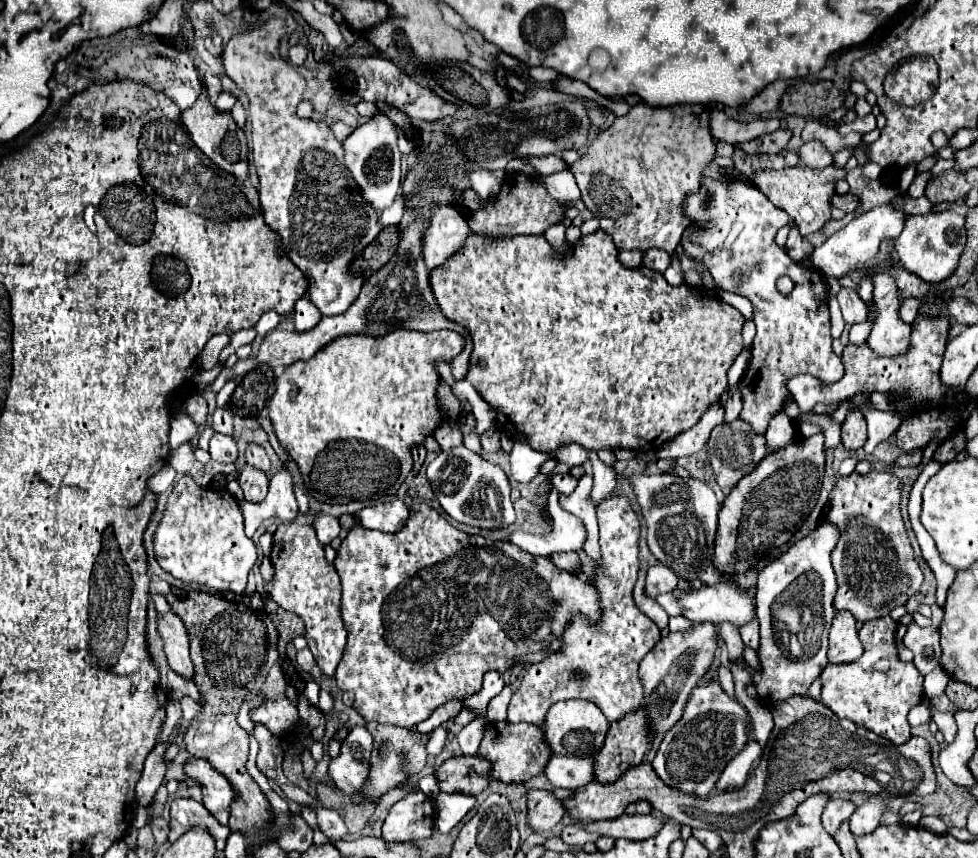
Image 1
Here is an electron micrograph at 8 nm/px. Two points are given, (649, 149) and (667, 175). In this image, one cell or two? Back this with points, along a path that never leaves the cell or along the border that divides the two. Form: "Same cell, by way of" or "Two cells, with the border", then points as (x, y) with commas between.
Same cell, by way of (655, 165)

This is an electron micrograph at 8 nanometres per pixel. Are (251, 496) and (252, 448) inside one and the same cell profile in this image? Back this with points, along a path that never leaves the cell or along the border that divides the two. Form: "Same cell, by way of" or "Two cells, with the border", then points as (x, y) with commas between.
Two cells, with the border (247, 463), (270, 474)

